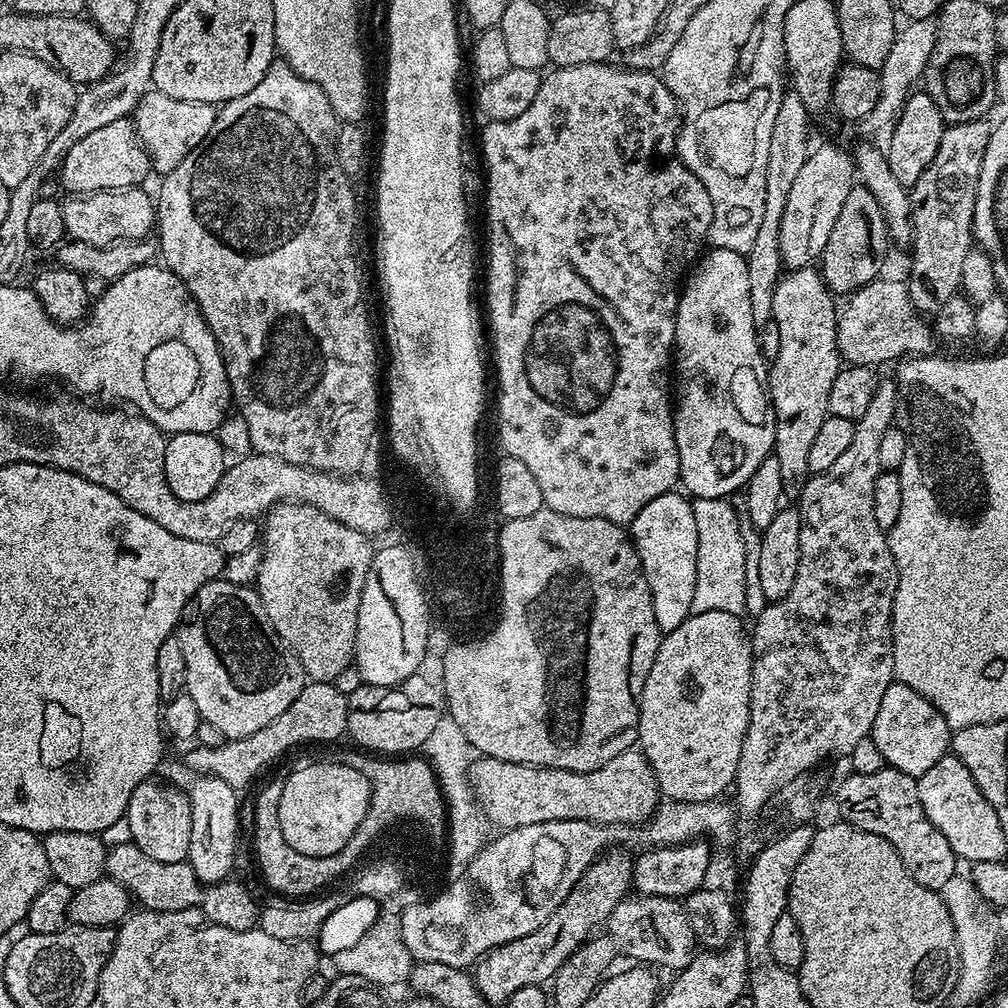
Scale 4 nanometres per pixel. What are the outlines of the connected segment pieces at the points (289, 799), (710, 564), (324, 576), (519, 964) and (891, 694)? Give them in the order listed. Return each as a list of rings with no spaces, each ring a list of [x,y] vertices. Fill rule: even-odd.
[[[308,764],[292,772],[280,785],[278,822],[282,838],[307,856],[338,854],[366,818],[372,787],[357,768],[341,764]]]
[[[696,498],[692,500],[692,509],[694,522],[698,522],[698,566],[692,611],[718,610],[743,617],[746,606],[746,553],[732,501],[728,498]]]
[[[277,504],[262,520],[261,565],[254,583],[262,606],[282,638],[295,654],[305,677],[318,684],[330,684],[354,663],[358,610],[364,593],[366,574],[372,565],[374,547],[367,535],[309,504]]]
[[[609,847],[588,867],[570,894],[566,894],[564,901],[556,907],[554,914],[550,914],[550,918],[546,918],[546,922],[542,922],[534,934],[526,934],[514,942],[491,948],[476,961],[472,977],[476,989],[484,995],[489,1005],[503,1006],[510,994],[514,994],[514,990],[522,990],[522,986],[547,985],[566,962],[566,958],[581,948],[584,941],[610,918],[614,906],[618,906],[618,902],[622,902],[633,891],[634,856],[620,848],[623,847]]]
[[[893,682],[882,694],[882,703],[878,706],[878,715],[874,717],[871,738],[878,746],[885,765],[896,768],[902,774],[919,777],[934,766],[943,756],[949,755],[953,729],[948,727],[946,718],[918,690],[910,686]]]

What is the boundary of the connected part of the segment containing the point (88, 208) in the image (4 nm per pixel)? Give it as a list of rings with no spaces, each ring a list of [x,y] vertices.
[[[140,186],[111,188],[101,192],[76,194],[62,204],[64,231],[78,242],[90,242],[90,246],[105,248],[119,240],[142,240],[148,231],[156,228],[156,206],[153,197],[144,193]]]

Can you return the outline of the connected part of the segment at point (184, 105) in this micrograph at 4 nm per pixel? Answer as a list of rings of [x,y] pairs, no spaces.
[[[149,90],[140,99],[136,111],[130,119],[135,127],[136,136],[147,152],[153,169],[166,174],[201,144],[207,136],[211,136],[216,121],[217,109],[206,102],[190,102],[182,98],[170,98],[170,94]]]

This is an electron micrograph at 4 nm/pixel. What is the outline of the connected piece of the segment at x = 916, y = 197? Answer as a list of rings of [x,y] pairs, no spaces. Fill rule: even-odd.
[[[987,119],[949,124],[942,134],[934,162],[922,170],[922,178],[911,188],[912,269],[907,286],[914,306],[922,314],[935,314],[946,298],[957,295],[962,282],[962,261],[974,246],[972,219],[976,205],[978,174],[993,130]]]

